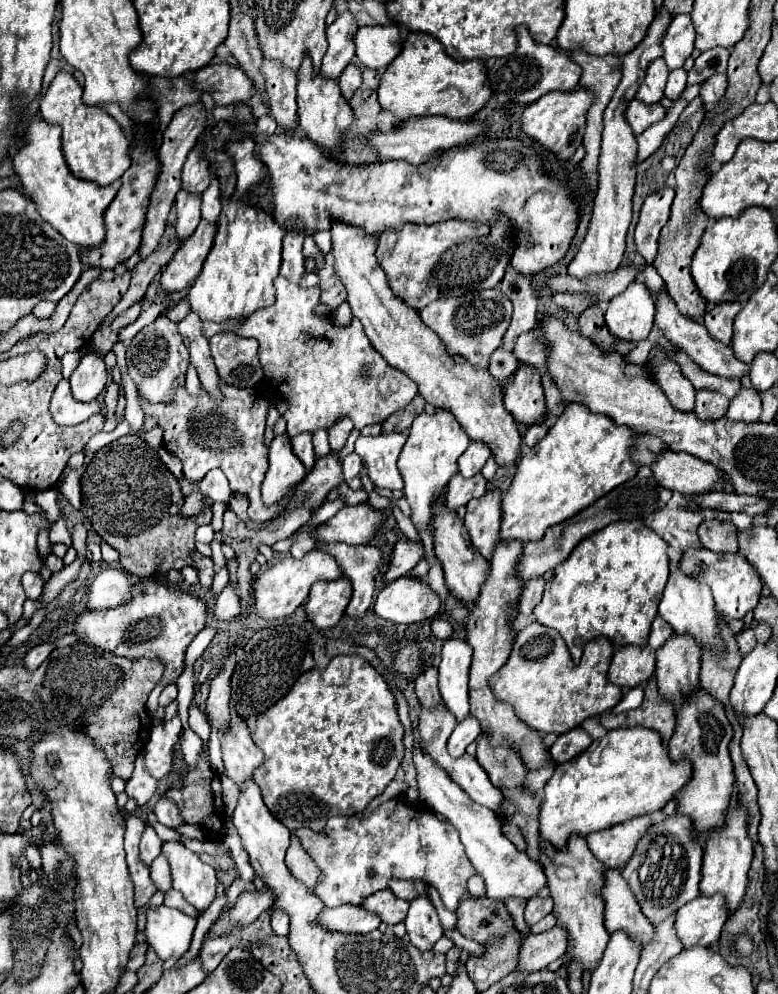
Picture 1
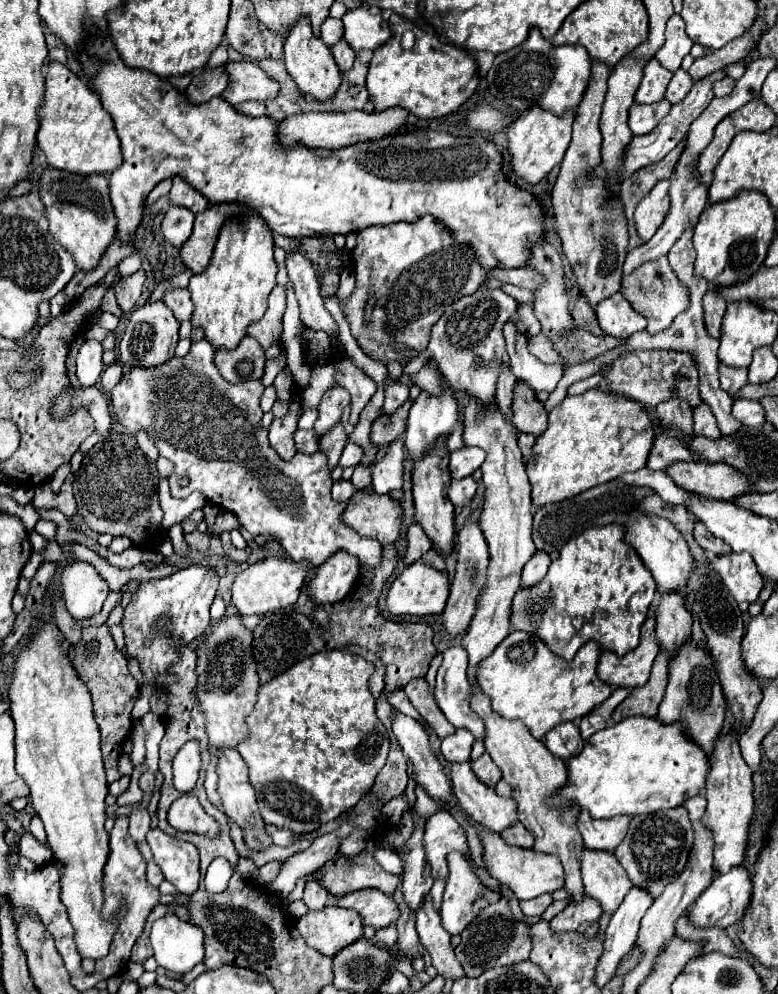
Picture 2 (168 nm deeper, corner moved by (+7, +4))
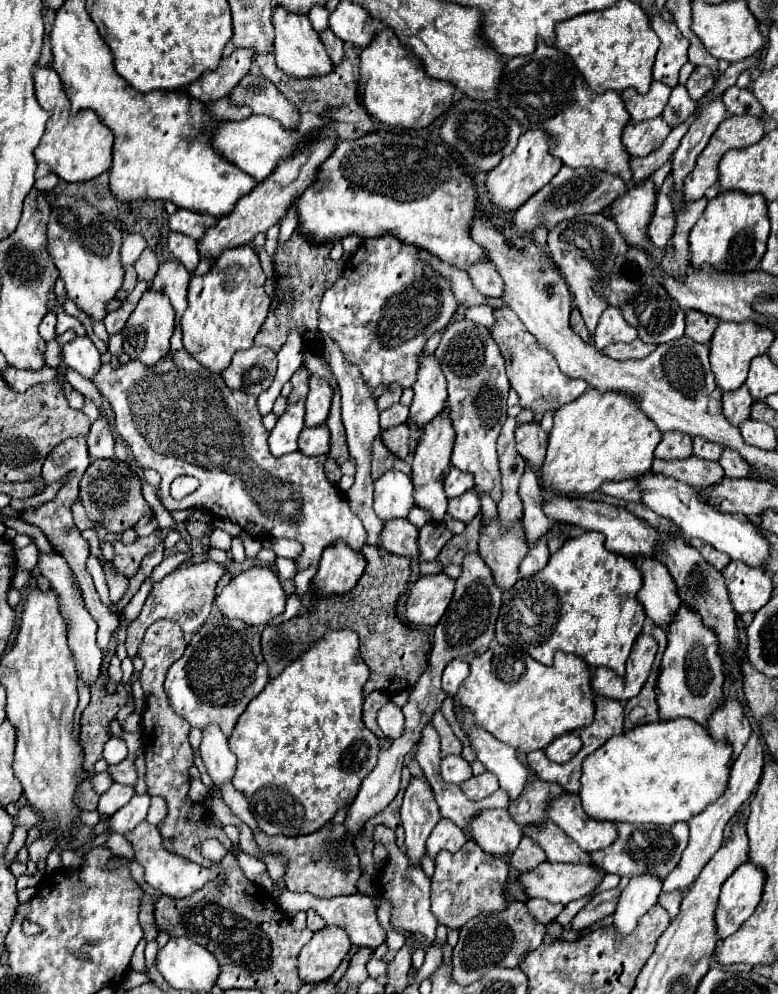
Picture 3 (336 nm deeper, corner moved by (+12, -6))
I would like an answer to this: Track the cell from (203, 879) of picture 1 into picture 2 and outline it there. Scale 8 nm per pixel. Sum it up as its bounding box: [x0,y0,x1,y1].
[147,828,199,894]

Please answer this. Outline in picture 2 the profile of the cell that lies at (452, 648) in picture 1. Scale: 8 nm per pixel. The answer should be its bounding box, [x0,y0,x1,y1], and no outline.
[435,646,483,740]

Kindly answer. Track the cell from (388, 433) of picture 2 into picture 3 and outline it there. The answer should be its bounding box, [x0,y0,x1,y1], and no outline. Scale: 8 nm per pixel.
[382,424,412,458]

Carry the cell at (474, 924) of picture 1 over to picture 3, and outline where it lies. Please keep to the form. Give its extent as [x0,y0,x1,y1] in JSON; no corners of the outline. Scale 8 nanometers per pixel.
[432,842,526,928]

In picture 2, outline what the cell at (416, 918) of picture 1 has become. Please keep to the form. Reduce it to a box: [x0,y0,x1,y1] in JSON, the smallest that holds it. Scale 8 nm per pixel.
[403,818,433,912]

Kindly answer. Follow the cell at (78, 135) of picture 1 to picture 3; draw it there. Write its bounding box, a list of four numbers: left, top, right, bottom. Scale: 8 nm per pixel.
[34,68,112,182]

